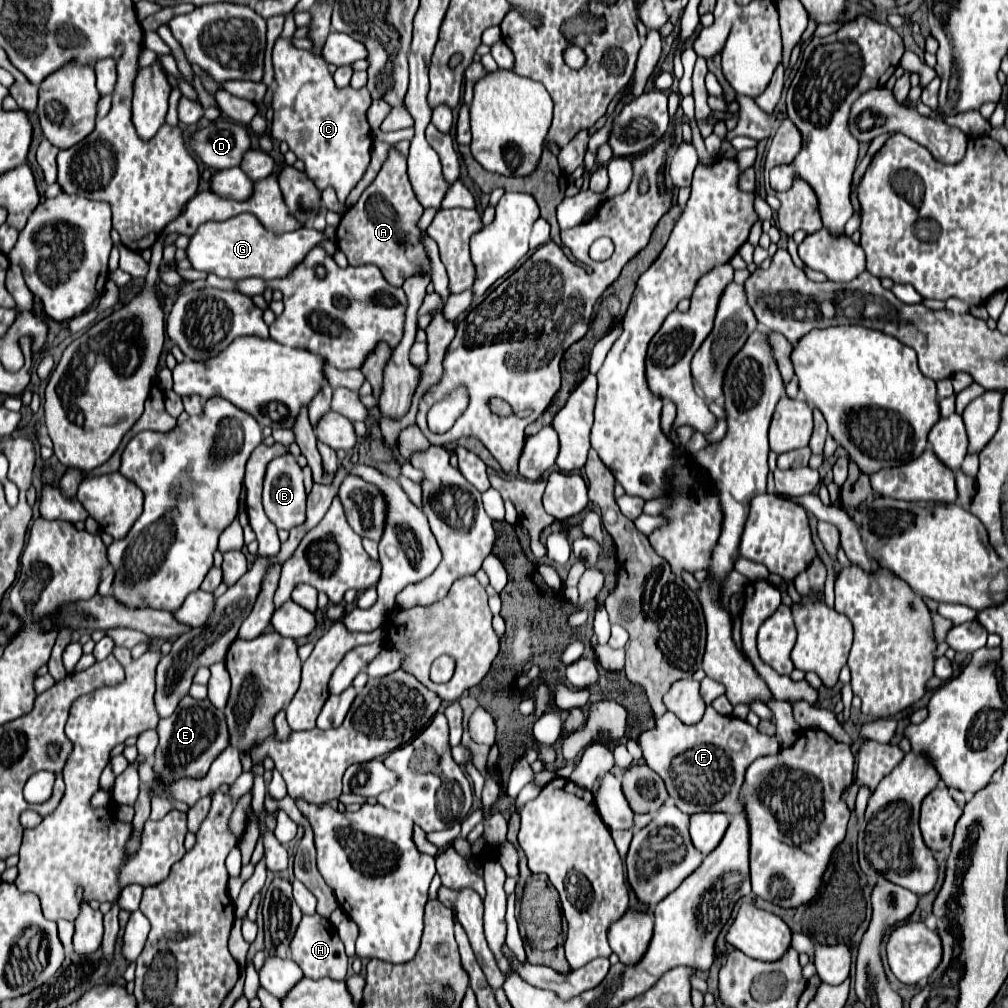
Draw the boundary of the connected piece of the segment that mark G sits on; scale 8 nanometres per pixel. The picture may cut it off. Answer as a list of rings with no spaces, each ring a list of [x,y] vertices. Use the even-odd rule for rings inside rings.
[[[249,213],[231,217],[221,223],[207,223],[197,229],[187,247],[187,259],[193,269],[215,273],[217,277],[227,277],[241,281],[247,277],[259,277],[263,281],[287,277],[321,240],[334,239],[336,227],[327,226],[323,233],[315,229],[297,229],[289,233],[273,233],[263,227],[263,223]]]

